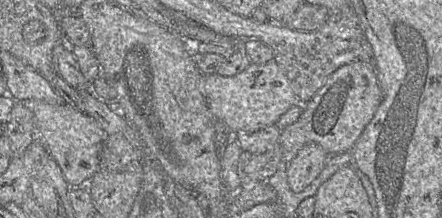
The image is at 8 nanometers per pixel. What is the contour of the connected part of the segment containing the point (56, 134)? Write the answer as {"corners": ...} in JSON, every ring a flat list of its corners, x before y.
{"corners":[[20,100,20,101,30,101,30,108,32,109,34,116,35,116,35,124,37,127,38,135,41,138,44,145,46,146,48,153,51,155,51,157,57,162,57,164,61,168,62,174,63,174,64,178,66,179,66,181,68,182,68,184,71,187,79,187,81,185,86,185,90,181,90,179,100,169,101,150,103,147,103,142,107,136,105,131,100,127,100,125,97,123,97,121,93,117,91,117,90,115,86,114,83,111,80,111,80,110,72,107,71,105,69,105,67,103,64,103,62,105,53,105,53,104,49,104,49,103,46,103,41,100]]}

